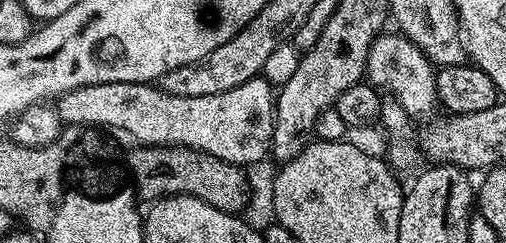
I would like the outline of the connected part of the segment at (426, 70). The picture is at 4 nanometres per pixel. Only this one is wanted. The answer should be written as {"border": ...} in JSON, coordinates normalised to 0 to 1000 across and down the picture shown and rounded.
{"border":[[[779,123],[749,140],[725,214],[721,325],[765,399],[777,399],[812,486],[842,477],[862,444],[866,391],[858,333],[860,292],[860,267],[850,259],[850,243],[820,181]]]}

